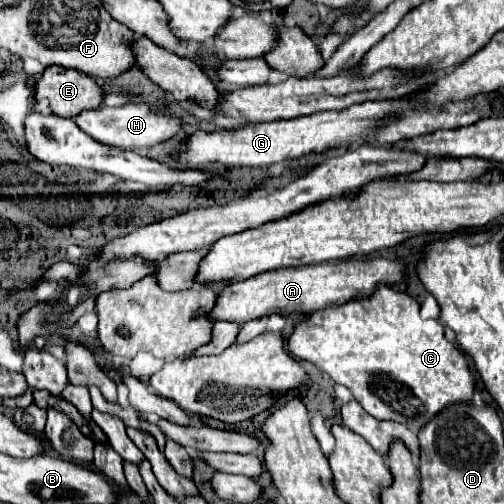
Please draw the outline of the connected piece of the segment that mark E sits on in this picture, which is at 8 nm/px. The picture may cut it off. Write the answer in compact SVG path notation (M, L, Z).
M58 65L46 67L34 85L34 101L48 99L58 117L76 117L84 109L96 109L102 103L102 89L88 75Z

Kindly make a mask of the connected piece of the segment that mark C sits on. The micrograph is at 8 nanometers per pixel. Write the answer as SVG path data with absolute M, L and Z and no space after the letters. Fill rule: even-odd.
M376 285L374 293L372 295L358 295L358 297L352 297L348 303L344 305L338 305L338 307L332 307L332 309L322 309L322 311L316 311L316 313L310 313L308 317L304 317L300 323L294 325L294 331L292 335L288 337L288 349L294 357L300 357L300 359L306 359L310 363L314 363L318 369L322 369L324 373L328 373L336 383L342 383L346 385L354 399L364 407L364 411L368 411L370 415L374 415L376 419L392 419L392 421L398 421L406 427L424 427L430 417L434 417L438 411L442 411L446 405L450 403L456 403L456 401L472 401L472 391L474 391L474 377L468 369L468 361L464 359L464 355L444 337L444 329L440 325L440 321L436 319L428 319L424 321L420 317L420 305L414 297L410 297L408 293L404 291L398 291L394 287L388 287L388 285Z

